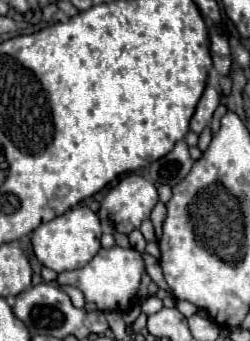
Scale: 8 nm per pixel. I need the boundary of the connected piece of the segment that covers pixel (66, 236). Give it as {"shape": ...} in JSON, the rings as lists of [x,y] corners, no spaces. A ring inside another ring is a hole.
{"shape":[[[78,205],[66,211],[64,215],[54,217],[52,221],[36,227],[32,233],[32,247],[34,247],[34,255],[44,267],[62,273],[62,271],[84,267],[100,251],[100,235],[102,235],[102,227],[98,215],[90,207]]]}

